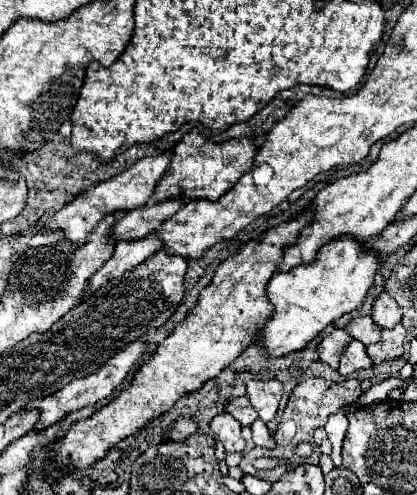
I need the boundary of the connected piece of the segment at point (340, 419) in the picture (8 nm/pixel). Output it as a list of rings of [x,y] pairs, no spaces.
[[[346,405],[346,407],[338,409],[332,417],[328,417],[328,423],[326,423],[326,427],[324,427],[326,433],[328,433],[328,439],[330,439],[332,447],[334,447],[334,451],[332,451],[332,461],[334,461],[336,467],[342,465],[340,449],[342,449],[342,439],[344,439],[344,435],[346,435],[346,427],[348,427],[346,415],[352,413],[352,411],[356,411],[356,409],[360,409],[360,405]]]

